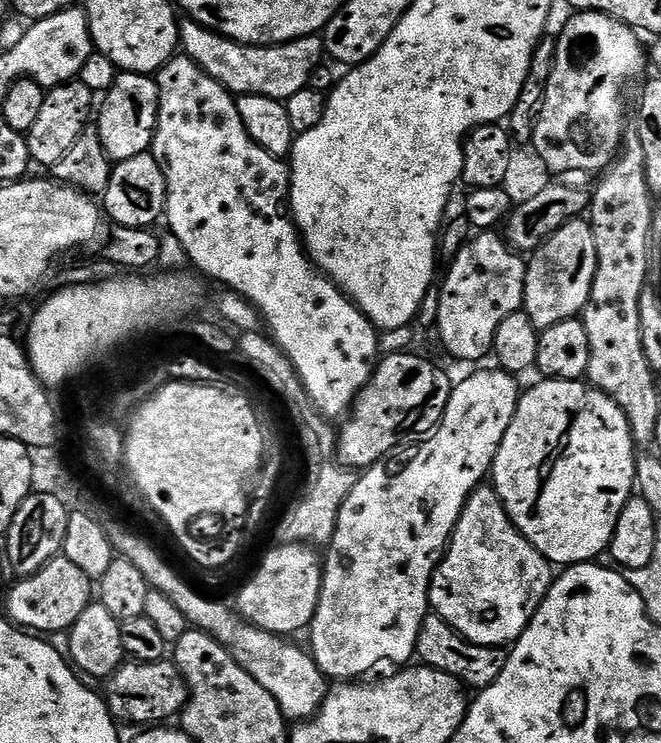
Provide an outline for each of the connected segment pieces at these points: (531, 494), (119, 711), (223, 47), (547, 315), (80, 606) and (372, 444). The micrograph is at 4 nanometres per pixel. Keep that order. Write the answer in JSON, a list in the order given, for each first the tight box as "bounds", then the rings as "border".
[{"bounds":[490,380,638,566],"border":[[[549,380],[539,381],[532,389],[521,395],[514,418],[510,422],[510,430],[506,430],[506,438],[502,438],[502,446],[498,446],[498,454],[492,463],[490,473],[491,487],[496,489],[498,498],[504,503],[512,525],[519,530],[526,539],[544,555],[549,564],[553,566],[571,566],[574,564],[587,564],[595,561],[598,556],[609,551],[614,526],[618,526],[618,514],[622,514],[622,506],[632,499],[636,486],[636,461],[638,459],[638,446],[632,440],[630,426],[626,422],[626,414],[606,394],[584,380]]]},{"bounds":[106,659,188,726],"border":[[[171,659],[158,662],[125,662],[107,681],[106,703],[121,725],[160,726],[179,717],[188,703],[188,683]]]},{"bounds":[180,18,325,102],"border":[[[187,18],[180,20],[180,48],[183,55],[189,56],[233,95],[258,94],[281,102],[307,87],[310,74],[323,63],[325,55],[324,41],[319,35],[270,47],[254,47],[226,39]]]},{"bounds":[523,218,598,330],"border":[[[584,218],[568,220],[566,226],[559,228],[542,247],[531,253],[527,261],[523,311],[537,330],[575,320],[583,313],[590,298],[597,262],[598,250],[594,250],[592,226]]]},{"bounds":[6,554,94,634],"border":[[[62,554],[42,566],[42,570],[33,576],[25,576],[15,582],[17,584],[8,592],[6,615],[17,628],[32,634],[67,633],[74,622],[82,618],[82,610],[86,610],[94,600],[94,581]]]},{"bounds":[335,352,454,470],"border":[[[408,352],[386,356],[377,363],[370,382],[361,390],[350,415],[343,421],[344,429],[338,432],[335,457],[349,470],[369,468],[393,455],[411,432],[431,433],[450,402],[454,380],[438,365]]]}]

